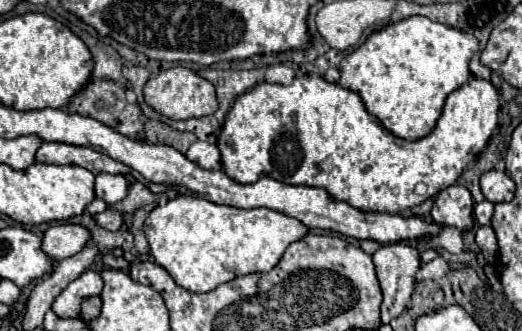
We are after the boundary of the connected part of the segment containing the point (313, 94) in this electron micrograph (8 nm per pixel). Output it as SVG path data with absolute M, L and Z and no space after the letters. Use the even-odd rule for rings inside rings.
M319 75L295 77L291 85L259 83L251 91L239 95L225 117L217 147L221 151L223 171L237 183L255 183L267 175L287 185L307 185L325 189L335 201L345 201L359 211L369 213L399 213L419 205L453 185L465 165L487 147L497 129L499 119L499 89L483 79L471 79L467 85L453 91L443 107L435 129L417 141L405 141L387 131L377 117L367 113L361 97L355 91L329 83ZM233 141L233 147L227 143Z

